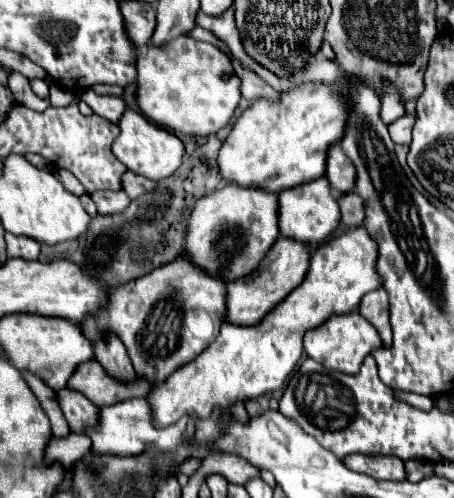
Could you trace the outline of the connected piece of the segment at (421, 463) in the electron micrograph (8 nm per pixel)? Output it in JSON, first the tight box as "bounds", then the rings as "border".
{"bounds":[405,460,434,482],"border":[[[408,460],[405,464],[406,479],[410,482],[419,482],[420,480],[434,475],[433,464],[425,460]]]}

